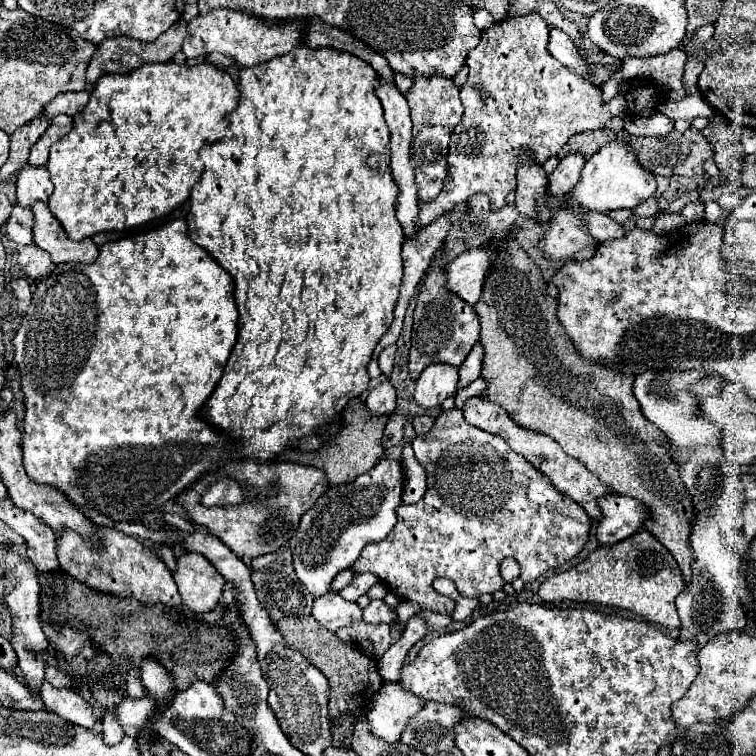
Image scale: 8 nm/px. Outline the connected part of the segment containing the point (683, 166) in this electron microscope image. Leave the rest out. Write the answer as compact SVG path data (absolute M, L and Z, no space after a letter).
M693 126L687 132L669 132L665 136L629 136L629 134L621 134L621 136L627 138L627 142L633 146L643 168L661 176L671 176L671 174L703 176L705 162L713 158L713 146L703 136L703 132Z

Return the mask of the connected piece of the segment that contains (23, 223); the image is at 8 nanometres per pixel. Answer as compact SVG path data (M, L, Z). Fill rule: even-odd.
M19 204L13 206L13 212L5 224L7 236L15 242L15 244L33 244L31 238L31 208L23 208Z

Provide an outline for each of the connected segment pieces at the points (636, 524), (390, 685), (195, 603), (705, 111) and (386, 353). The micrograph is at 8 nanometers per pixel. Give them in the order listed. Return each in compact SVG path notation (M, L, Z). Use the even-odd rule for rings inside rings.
M609 494L599 500L603 520L597 526L597 540L601 544L615 544L645 528L649 510L643 502L629 496Z
M387 682L377 690L367 708L371 732L389 744L401 742L401 734L409 720L425 706L423 698L409 694L399 682Z
M185 552L177 558L177 570L173 572L175 584L179 586L179 594L183 604L193 614L209 612L217 606L225 578L197 552Z
M699 92L675 102L675 100L665 100L657 104L657 112L665 114L667 118L685 118L685 120L693 120L697 116L705 116L711 118L713 116L713 108L703 100L703 96Z
M387 346L381 354L379 354L379 368L381 368L381 372L383 374L391 374L391 370L393 370L393 358L395 358L395 350L397 350L397 346Z

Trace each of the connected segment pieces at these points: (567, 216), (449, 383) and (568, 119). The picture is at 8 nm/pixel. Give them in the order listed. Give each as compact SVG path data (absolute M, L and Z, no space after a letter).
M561 208L553 212L549 224L551 228L539 242L545 256L553 260L571 258L575 262L593 256L597 242L589 236L587 228L583 226L575 212Z
M431 364L423 370L415 386L415 402L421 408L437 408L457 392L459 374L451 364Z
M529 12L525 16L511 16L503 22L495 22L481 34L481 42L469 52L467 66L469 76L467 84L461 88L461 102L465 106L461 122L451 132L449 142L449 170L443 182L443 190L435 202L419 202L419 228L435 222L443 212L455 208L459 202L471 198L473 194L487 194L493 208L501 208L505 204L505 196L515 190L515 154L519 148L527 148L535 154L537 162L545 162L549 156L559 154L561 146L569 140L569 136L603 128L613 118L627 118L627 100L623 96L615 96L609 102L603 102L601 90L591 86L587 80L579 78L575 72L567 70L561 62L553 58L547 50L549 28L547 22L537 14Z

